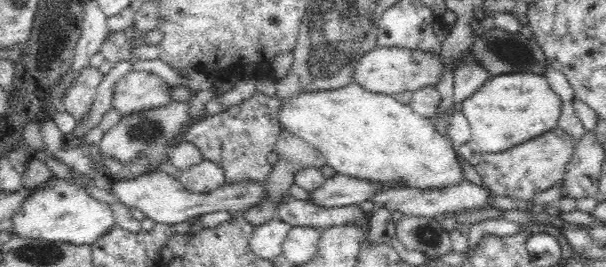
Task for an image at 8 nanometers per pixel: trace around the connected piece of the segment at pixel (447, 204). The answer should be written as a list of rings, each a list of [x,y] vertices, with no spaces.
[[[469,180],[463,181],[463,183],[459,183],[459,185],[449,185],[449,187],[439,187],[439,189],[415,189],[414,187],[407,187],[407,188],[387,188],[386,190],[377,192],[373,194],[373,197],[370,197],[368,200],[373,203],[374,207],[386,207],[389,211],[401,211],[404,215],[418,215],[419,217],[435,218],[439,219],[439,215],[444,214],[446,215],[453,215],[445,214],[453,211],[475,211],[479,209],[483,209],[485,203],[489,201],[489,195],[494,195],[491,190],[489,190],[486,186],[477,186],[473,184]]]

